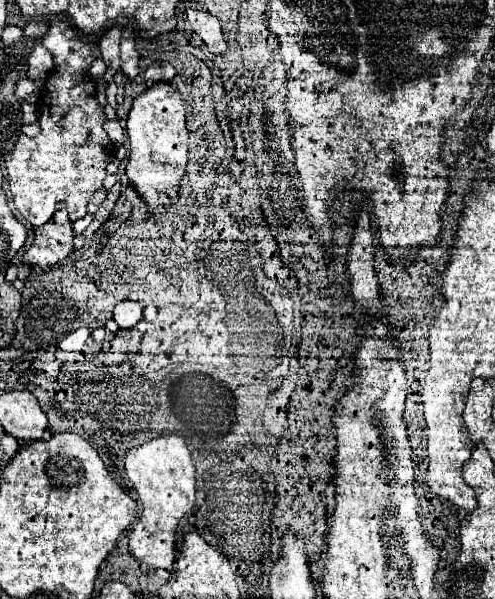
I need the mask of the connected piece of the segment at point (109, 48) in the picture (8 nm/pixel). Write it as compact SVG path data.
M115 25L99 41L99 49L107 65L107 73L105 73L107 81L113 81L113 75L119 69L119 39L121 39L121 27Z

